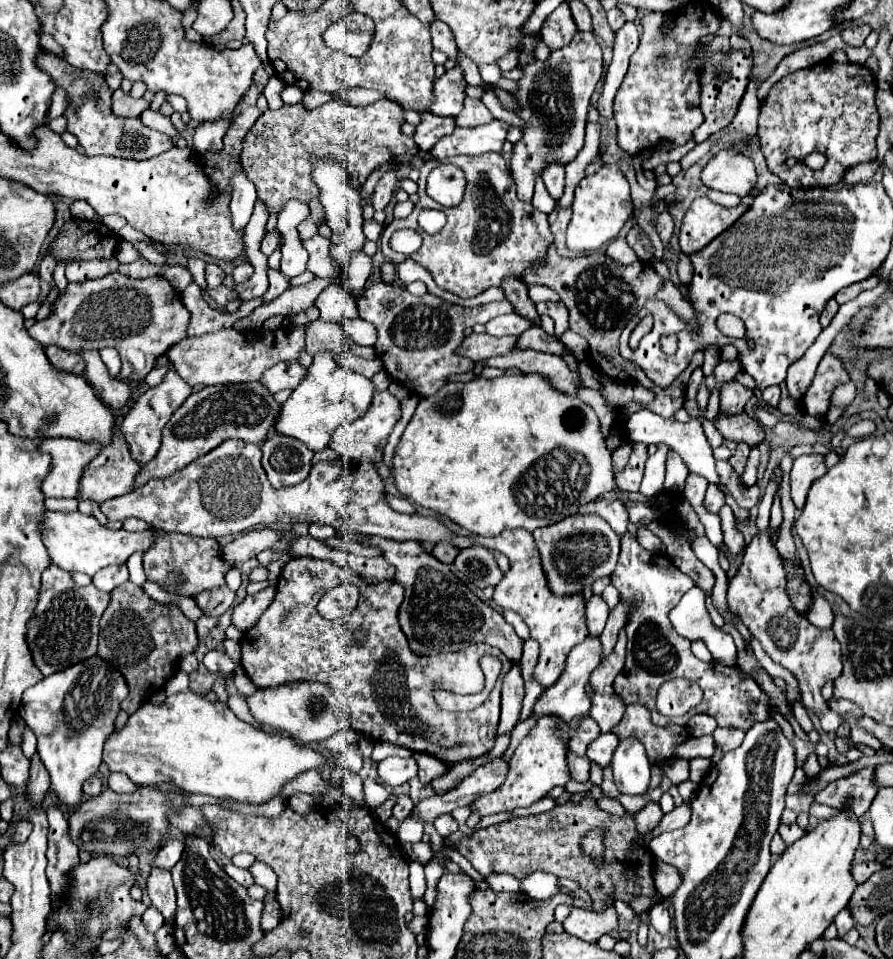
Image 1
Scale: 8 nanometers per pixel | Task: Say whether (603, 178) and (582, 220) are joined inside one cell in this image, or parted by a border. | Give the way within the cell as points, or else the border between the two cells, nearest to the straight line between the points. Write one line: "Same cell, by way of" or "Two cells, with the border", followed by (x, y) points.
Same cell, by way of (603, 203)

